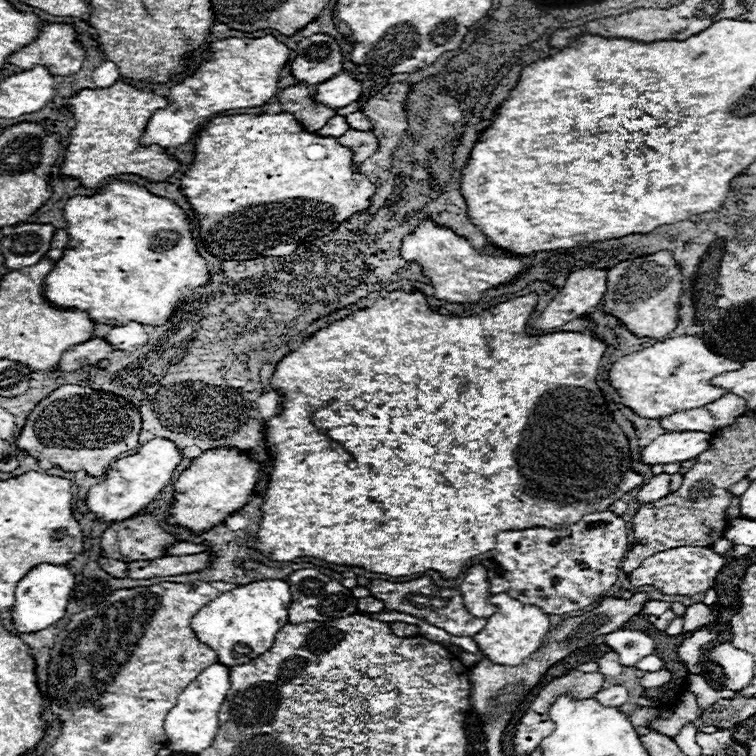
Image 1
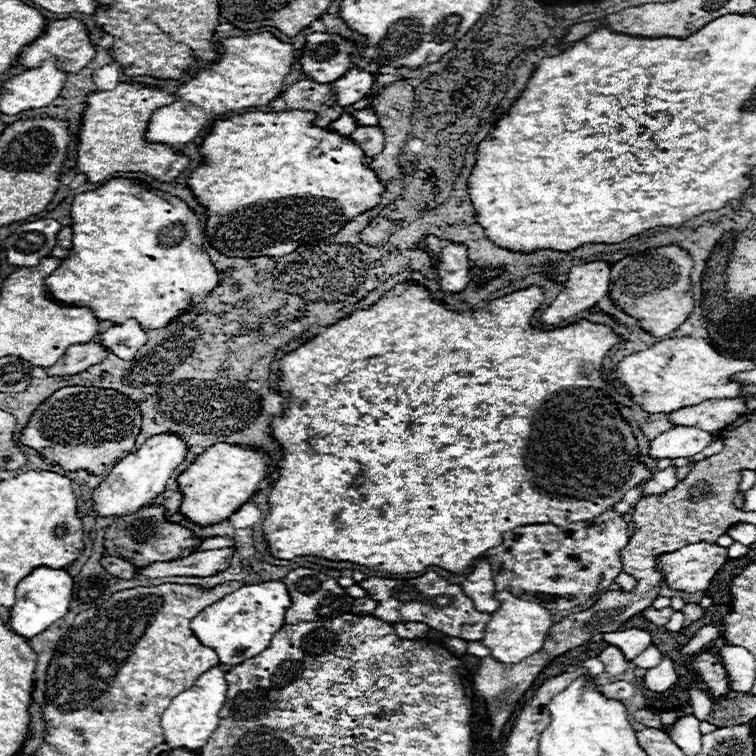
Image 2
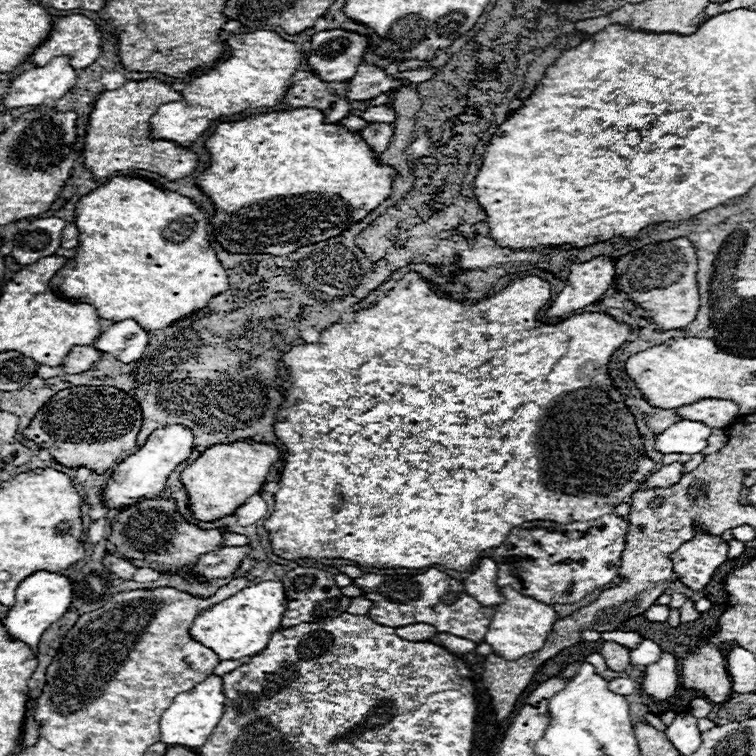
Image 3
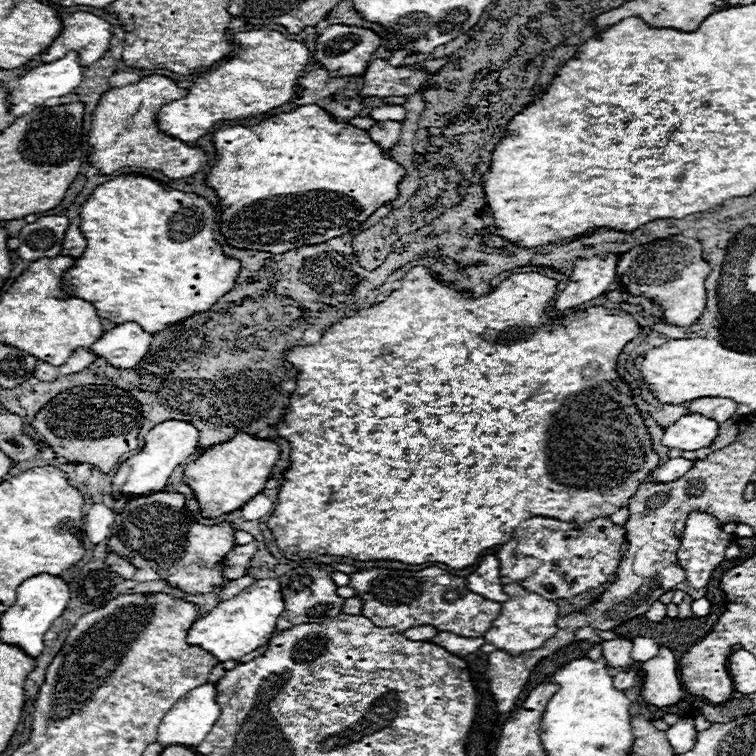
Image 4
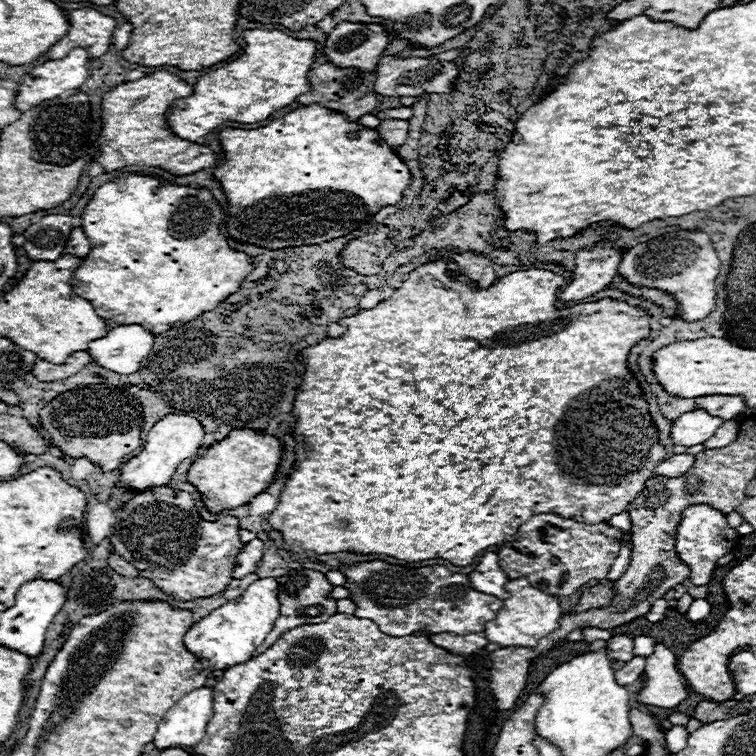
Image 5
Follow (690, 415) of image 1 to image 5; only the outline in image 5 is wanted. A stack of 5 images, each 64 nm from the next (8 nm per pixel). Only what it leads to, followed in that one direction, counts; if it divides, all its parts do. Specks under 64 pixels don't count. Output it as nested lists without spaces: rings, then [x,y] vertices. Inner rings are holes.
[[[722,394],[700,396],[700,398],[696,398],[696,404],[698,404],[696,408],[704,408],[706,412],[726,418],[726,420],[738,416],[746,408],[742,396],[722,396]]]

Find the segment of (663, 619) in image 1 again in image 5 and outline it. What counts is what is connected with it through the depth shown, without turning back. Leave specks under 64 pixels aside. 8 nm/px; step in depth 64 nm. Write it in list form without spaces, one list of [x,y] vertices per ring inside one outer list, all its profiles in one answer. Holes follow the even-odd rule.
[[[660,598],[660,600],[656,600],[656,604],[652,604],[650,612],[644,618],[648,622],[660,622],[664,618],[664,614],[666,614],[666,608],[668,608],[668,600],[666,598]]]

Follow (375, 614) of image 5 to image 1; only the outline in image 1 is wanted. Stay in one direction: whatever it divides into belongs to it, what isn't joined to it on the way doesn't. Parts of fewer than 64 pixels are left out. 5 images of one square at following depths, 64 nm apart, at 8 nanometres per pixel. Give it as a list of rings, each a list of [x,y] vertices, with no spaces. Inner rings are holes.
[[[422,576],[410,582],[388,582],[388,580],[370,580],[368,590],[374,598],[384,602],[384,612],[404,612],[410,616],[416,616],[420,620],[426,620],[428,624],[442,628],[444,632],[452,636],[470,636],[474,638],[484,624],[486,618],[476,618],[464,608],[464,598],[456,588],[440,588],[434,584],[430,576]]]

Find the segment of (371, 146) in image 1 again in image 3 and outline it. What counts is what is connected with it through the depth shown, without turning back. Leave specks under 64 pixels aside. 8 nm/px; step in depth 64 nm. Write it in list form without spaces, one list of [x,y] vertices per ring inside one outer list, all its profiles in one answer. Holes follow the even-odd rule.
[[[368,124],[366,128],[360,130],[360,134],[364,134],[364,140],[372,146],[376,154],[382,154],[390,146],[394,128],[392,124]]]

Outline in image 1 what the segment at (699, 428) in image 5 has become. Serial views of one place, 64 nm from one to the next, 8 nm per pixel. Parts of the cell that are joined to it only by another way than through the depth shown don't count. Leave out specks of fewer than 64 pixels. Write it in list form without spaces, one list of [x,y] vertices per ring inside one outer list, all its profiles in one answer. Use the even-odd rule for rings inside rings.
[[[666,432],[652,440],[642,450],[642,462],[646,464],[670,464],[686,462],[704,452],[712,442],[706,432]]]

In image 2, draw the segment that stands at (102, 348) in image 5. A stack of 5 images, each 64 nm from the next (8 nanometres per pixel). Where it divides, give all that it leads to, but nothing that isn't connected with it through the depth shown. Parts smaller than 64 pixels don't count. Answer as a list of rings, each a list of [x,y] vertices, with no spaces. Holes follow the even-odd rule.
[[[126,320],[124,324],[114,324],[98,336],[98,342],[122,360],[132,360],[138,350],[146,344],[148,336],[136,320]]]

